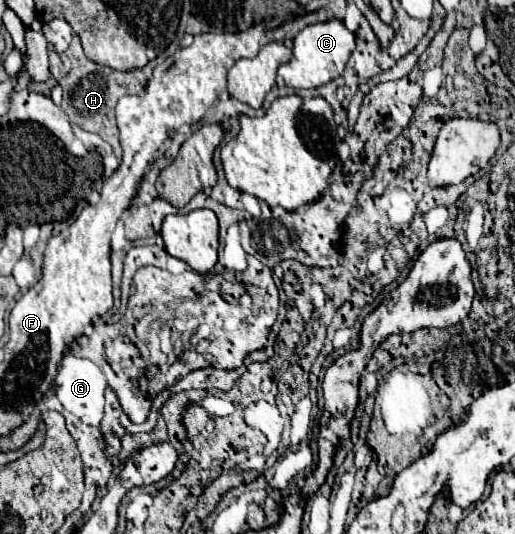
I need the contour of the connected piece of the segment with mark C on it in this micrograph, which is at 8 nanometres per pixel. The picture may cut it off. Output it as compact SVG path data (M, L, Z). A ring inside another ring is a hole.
M330 18L324 22L310 24L296 34L292 58L278 68L278 76L284 80L286 86L292 86L292 88L318 88L338 76L342 76L344 66L346 66L348 56L354 50L354 46L356 46L354 34L348 32L340 20Z

